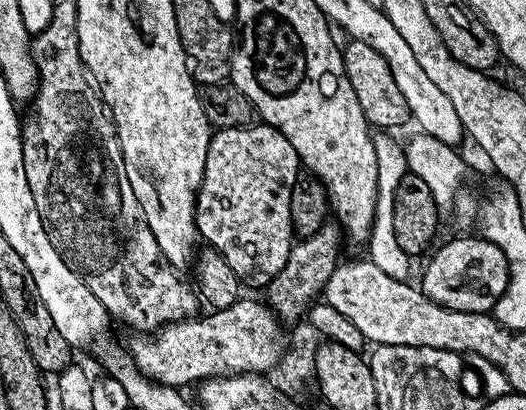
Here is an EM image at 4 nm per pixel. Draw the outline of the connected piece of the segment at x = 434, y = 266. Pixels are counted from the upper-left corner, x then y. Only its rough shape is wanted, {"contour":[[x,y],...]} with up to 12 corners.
{"contour":[[483,235],[432,250],[419,288],[451,311],[489,313],[507,255]]}

